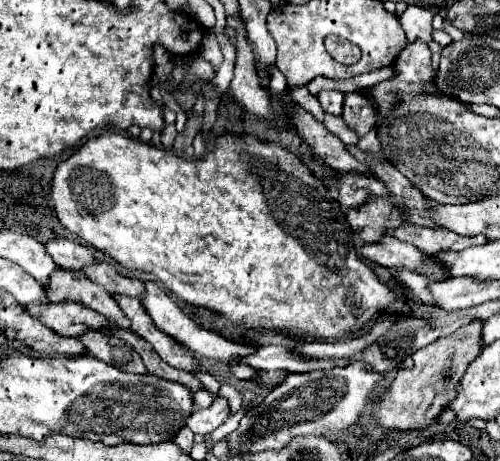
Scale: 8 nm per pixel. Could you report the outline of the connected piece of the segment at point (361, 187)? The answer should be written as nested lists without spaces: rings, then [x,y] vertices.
[[[338,176],[336,180],[340,196],[338,204],[348,210],[348,208],[360,208],[360,204],[366,204],[370,198],[384,198],[390,196],[386,186],[380,180],[366,180],[364,176]]]

